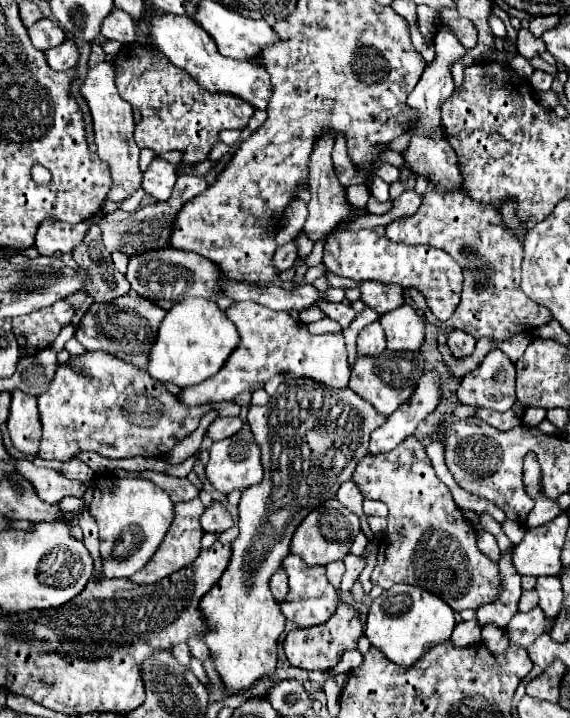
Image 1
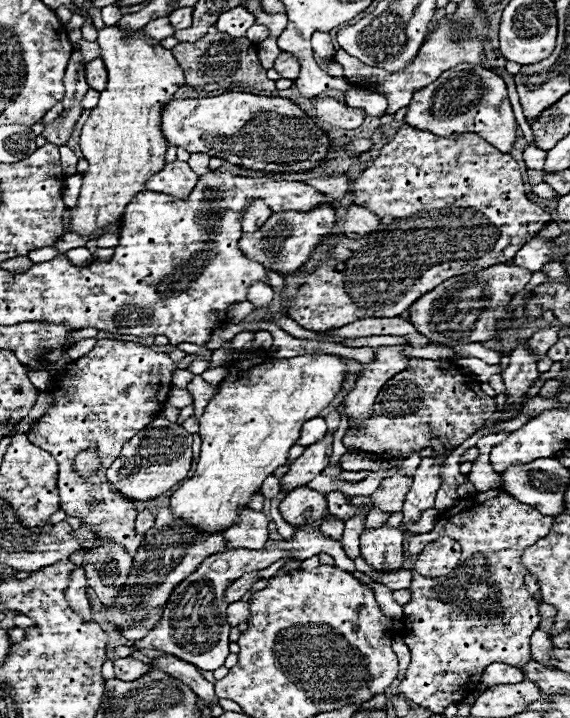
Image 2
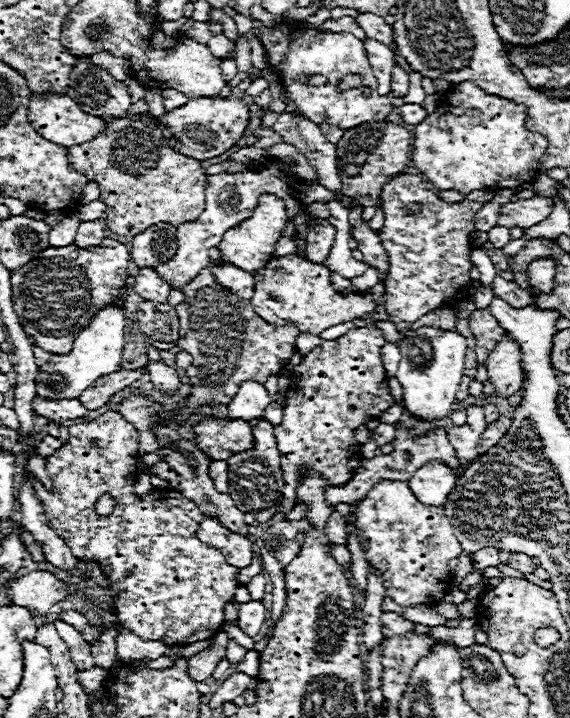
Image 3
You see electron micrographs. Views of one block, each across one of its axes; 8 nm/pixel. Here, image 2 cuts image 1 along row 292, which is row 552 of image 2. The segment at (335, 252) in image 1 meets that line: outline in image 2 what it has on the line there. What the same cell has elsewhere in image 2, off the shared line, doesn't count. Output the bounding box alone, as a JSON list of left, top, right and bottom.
[402,536,460,578]

